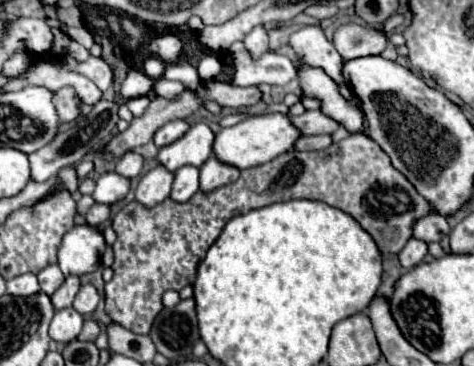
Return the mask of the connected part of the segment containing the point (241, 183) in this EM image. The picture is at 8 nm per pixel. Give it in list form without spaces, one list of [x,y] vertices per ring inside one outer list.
[[[353,133],[341,143],[335,143],[327,151],[287,151],[265,165],[257,165],[253,169],[243,169],[241,177],[235,183],[219,187],[215,191],[203,193],[197,191],[189,201],[179,203],[167,197],[153,209],[131,201],[127,203],[115,217],[113,229],[117,233],[117,241],[113,245],[115,263],[113,263],[113,279],[105,283],[105,311],[109,317],[123,325],[133,333],[149,333],[153,319],[163,309],[161,297],[165,291],[175,289],[181,291],[187,285],[193,285],[197,277],[197,265],[203,261],[207,249],[215,243],[221,235],[223,227],[229,219],[249,213],[253,209],[261,209],[273,203],[293,201],[293,199],[309,199],[309,201],[323,201],[335,209],[349,213],[377,243],[383,255],[399,253],[407,239],[411,237],[413,223],[431,213],[429,203],[415,191],[415,187],[391,165],[387,153],[365,133]]]

